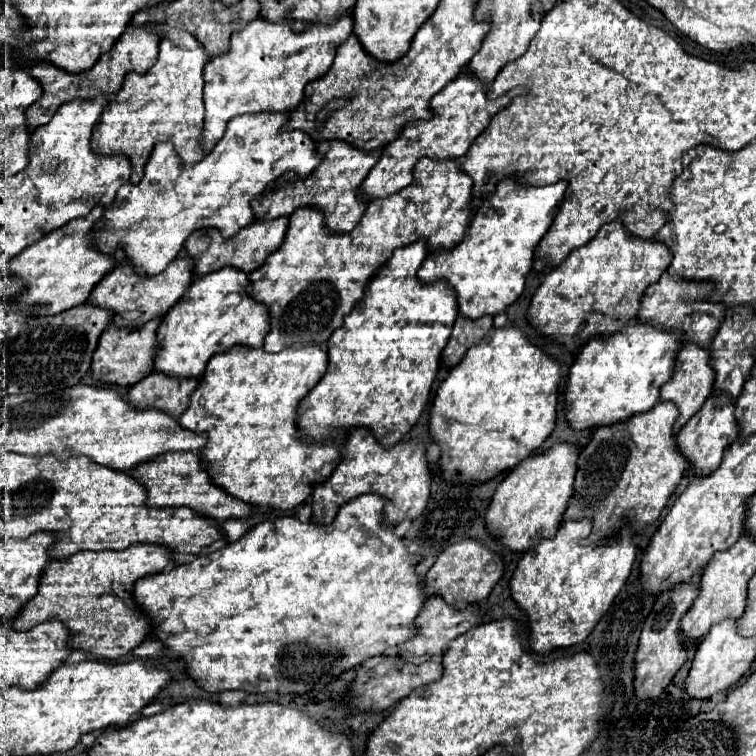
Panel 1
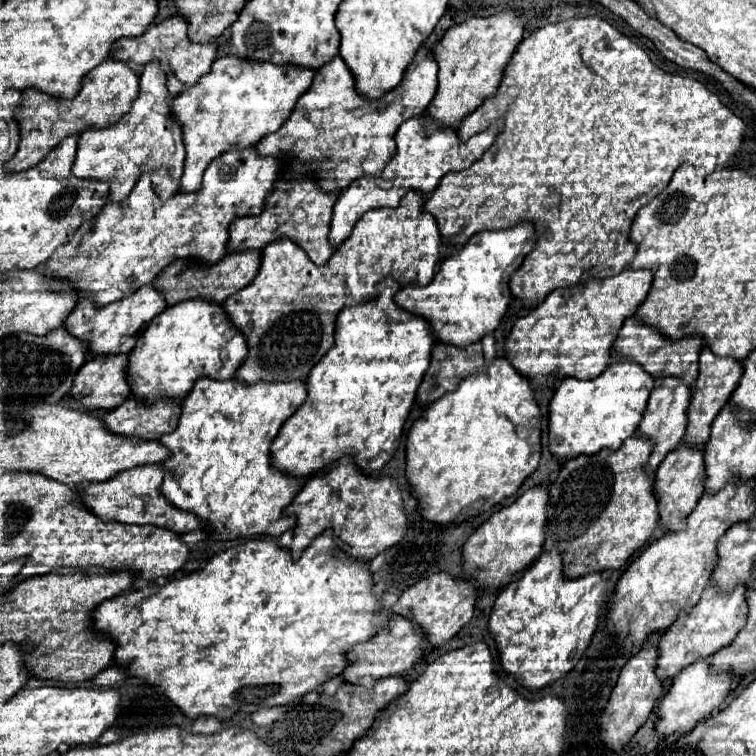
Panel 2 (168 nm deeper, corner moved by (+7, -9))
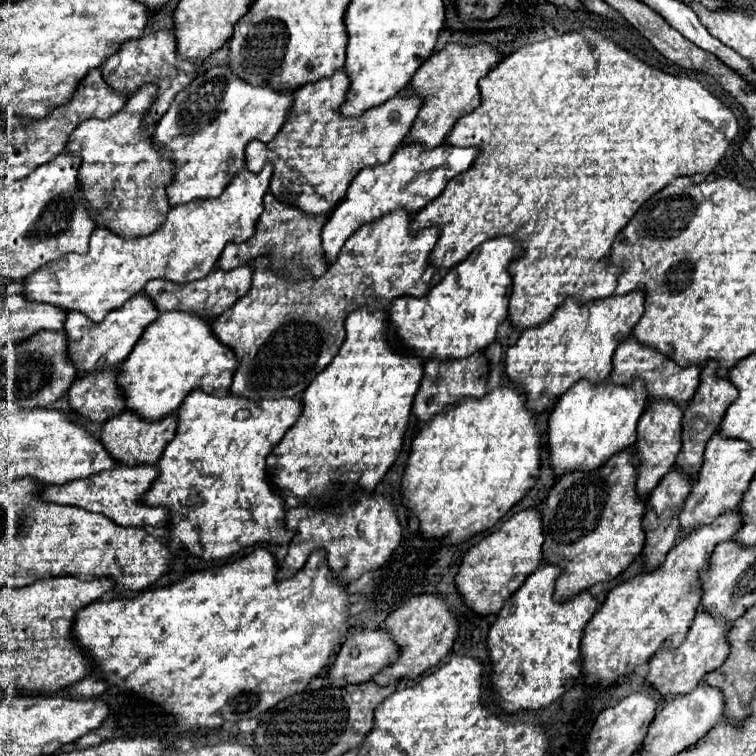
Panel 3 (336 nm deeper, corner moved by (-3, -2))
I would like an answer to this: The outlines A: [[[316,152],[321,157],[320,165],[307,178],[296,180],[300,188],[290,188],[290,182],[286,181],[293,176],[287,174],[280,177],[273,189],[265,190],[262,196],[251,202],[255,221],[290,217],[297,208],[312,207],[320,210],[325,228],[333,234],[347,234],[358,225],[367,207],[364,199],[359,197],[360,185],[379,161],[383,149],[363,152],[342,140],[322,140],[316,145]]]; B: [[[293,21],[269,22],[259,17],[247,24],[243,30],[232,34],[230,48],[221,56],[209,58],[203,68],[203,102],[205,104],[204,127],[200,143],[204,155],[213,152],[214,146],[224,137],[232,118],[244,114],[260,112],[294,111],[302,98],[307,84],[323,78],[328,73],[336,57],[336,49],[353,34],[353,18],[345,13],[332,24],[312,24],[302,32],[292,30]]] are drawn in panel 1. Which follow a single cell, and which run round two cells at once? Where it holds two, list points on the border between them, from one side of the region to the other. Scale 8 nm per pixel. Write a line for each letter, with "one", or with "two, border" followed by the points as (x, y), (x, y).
A: one
B: one

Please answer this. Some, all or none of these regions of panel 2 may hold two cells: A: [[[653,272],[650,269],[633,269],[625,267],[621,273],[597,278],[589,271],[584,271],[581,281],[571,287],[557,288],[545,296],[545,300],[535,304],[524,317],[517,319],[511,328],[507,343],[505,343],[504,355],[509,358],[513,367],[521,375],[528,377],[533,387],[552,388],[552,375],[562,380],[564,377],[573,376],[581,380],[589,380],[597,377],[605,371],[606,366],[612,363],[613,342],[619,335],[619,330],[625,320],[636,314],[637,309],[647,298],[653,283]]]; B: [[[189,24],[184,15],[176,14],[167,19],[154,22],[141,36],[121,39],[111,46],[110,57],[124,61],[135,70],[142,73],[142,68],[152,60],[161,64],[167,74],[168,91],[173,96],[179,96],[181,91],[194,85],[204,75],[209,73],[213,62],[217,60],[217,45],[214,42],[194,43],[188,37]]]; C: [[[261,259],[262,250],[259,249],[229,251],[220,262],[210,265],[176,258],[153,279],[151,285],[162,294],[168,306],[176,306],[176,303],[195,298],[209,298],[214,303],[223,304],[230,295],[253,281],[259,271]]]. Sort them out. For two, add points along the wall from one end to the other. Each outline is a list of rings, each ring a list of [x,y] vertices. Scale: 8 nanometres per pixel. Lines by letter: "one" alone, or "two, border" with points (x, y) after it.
A: one
B: one
C: one

